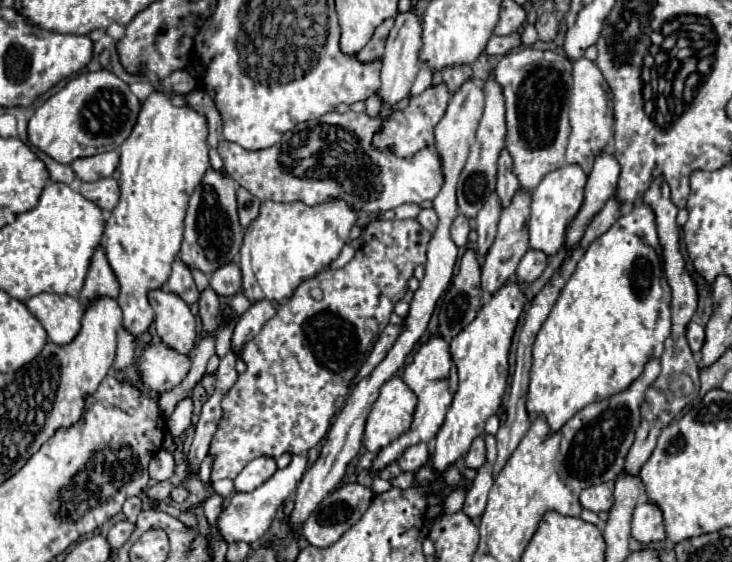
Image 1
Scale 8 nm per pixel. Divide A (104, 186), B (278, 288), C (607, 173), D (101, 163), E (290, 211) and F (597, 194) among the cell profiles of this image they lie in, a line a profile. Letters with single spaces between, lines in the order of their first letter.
A
B E
C F
D

